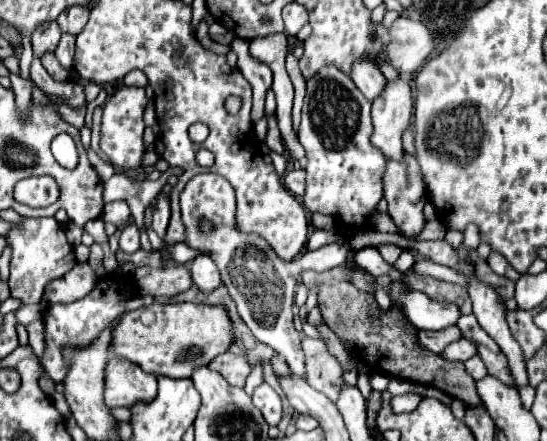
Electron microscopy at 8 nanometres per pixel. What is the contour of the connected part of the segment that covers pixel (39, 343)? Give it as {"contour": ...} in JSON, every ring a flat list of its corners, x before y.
{"contour":[[36,320,27,326,28,341,35,355,41,360,45,349,44,324,42,320]]}

